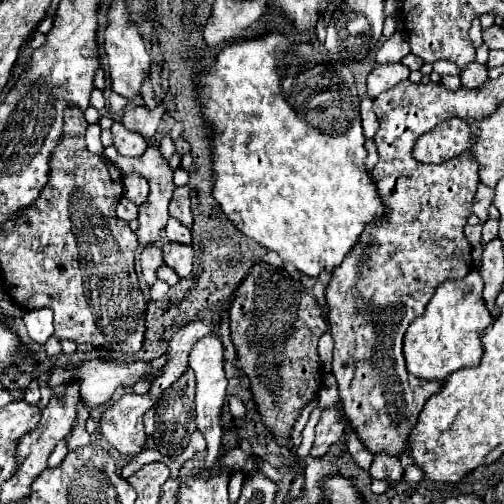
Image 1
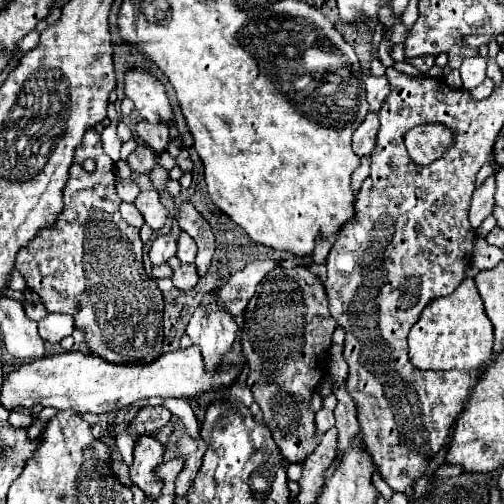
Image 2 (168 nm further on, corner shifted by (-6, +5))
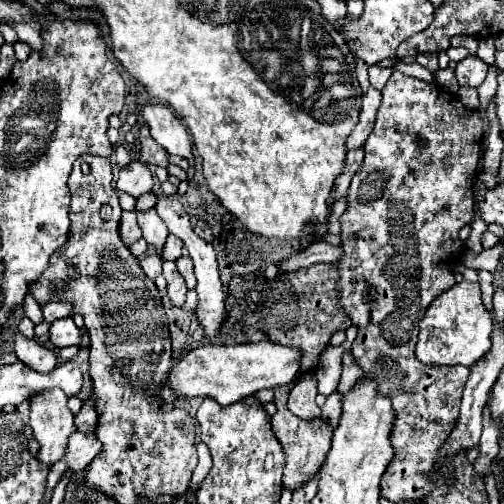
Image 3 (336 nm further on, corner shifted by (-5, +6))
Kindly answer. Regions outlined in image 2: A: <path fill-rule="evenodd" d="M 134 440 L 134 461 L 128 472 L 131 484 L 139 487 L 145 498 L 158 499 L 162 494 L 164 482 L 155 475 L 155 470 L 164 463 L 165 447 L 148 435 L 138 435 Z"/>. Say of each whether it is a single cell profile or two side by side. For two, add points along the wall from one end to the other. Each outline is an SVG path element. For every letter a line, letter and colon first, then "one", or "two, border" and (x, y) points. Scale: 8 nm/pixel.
A: one

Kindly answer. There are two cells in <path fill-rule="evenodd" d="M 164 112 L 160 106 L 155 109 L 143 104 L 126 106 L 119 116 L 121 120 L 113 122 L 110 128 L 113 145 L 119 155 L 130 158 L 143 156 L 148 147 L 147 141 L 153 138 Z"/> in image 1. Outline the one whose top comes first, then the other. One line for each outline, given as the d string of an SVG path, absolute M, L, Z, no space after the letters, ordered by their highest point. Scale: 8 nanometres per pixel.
M141 104L140 106L126 106L119 117L128 130L139 132L145 139L151 139L157 131L164 112L164 108L160 106L149 109Z
M121 121L113 122L110 131L113 137L113 145L117 148L119 155L136 158L145 154L148 139L145 139L139 132L128 130Z

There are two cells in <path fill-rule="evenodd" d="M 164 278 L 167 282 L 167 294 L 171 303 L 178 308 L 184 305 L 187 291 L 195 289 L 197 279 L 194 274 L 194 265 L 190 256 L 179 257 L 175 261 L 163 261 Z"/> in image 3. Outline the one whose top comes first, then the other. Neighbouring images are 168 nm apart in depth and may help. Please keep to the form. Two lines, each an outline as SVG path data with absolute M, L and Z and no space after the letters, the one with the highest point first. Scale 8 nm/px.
M182 256L175 260L177 270L183 276L183 281L186 281L186 285L189 289L195 289L197 279L194 274L194 265L190 256Z
M163 261L163 272L161 273L168 284L167 294L171 303L180 308L184 305L189 288L186 285L186 281L183 281L182 274L177 270L175 261Z

